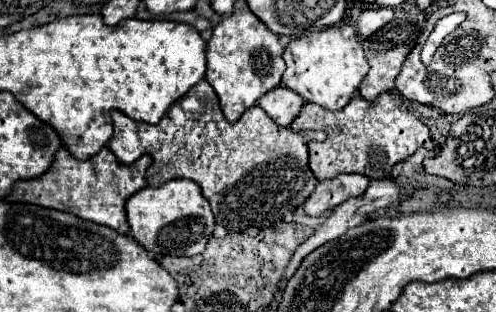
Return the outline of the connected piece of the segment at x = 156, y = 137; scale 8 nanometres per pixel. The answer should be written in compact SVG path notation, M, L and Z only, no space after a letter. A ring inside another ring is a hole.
M203 79L197 83L197 113L185 113L181 103L173 103L167 115L157 123L141 123L135 119L129 119L127 115L119 111L111 111L113 117L113 137L109 141L109 149L115 153L115 157L121 163L133 163L137 161L143 153L153 157L153 165L149 167L151 177L147 177L147 183L151 187L159 187L171 179L187 177L193 179L195 183L201 185L203 195L209 199L215 221L229 231L243 231L243 233L257 233L259 229L267 229L273 223L285 221L283 217L303 205L307 197L311 197L315 185L319 183L317 177L309 169L309 149L307 143L315 137L325 137L323 131L291 131L289 127L277 127L275 121L267 117L267 113L259 107L253 105L249 107L243 117L235 123L225 121L217 95L213 93L213 87Z

